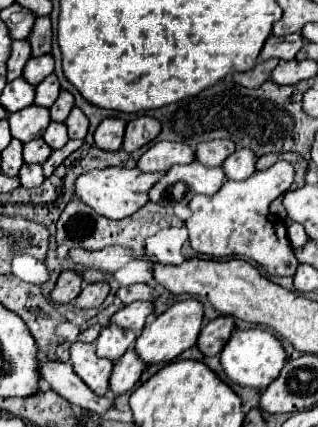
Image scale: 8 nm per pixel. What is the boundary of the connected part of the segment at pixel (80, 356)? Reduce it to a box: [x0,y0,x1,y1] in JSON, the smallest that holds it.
[70,342,112,396]

